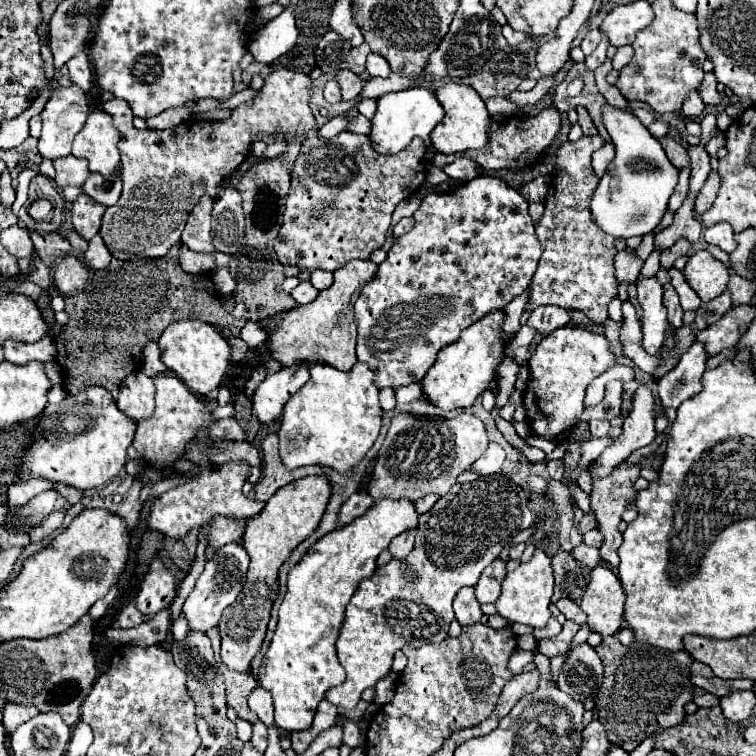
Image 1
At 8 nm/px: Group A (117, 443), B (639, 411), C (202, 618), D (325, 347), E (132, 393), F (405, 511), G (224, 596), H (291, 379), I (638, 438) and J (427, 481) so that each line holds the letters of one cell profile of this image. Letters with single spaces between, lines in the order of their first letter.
A
B I
C G
D
E
F
H
J

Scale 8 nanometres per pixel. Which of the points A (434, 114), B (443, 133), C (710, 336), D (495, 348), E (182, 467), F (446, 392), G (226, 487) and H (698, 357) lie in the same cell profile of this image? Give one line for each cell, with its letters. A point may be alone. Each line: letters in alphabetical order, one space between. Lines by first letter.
A
B
C
D F
E G
H

